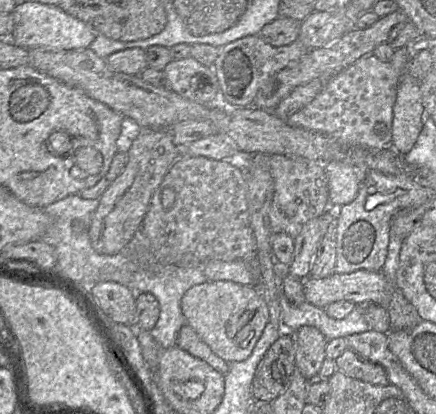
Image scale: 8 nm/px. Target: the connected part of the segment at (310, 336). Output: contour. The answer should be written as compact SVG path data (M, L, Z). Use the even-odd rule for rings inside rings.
M303 326L291 334L295 342L295 366L306 380L316 376L326 359L327 340L313 326Z

